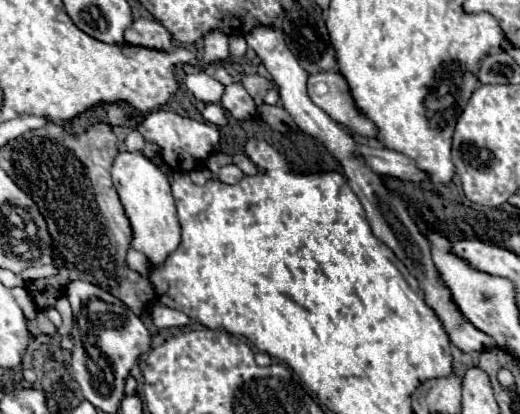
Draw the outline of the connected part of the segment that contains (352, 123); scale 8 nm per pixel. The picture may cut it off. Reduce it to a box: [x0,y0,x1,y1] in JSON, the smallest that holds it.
[307,72,375,138]

